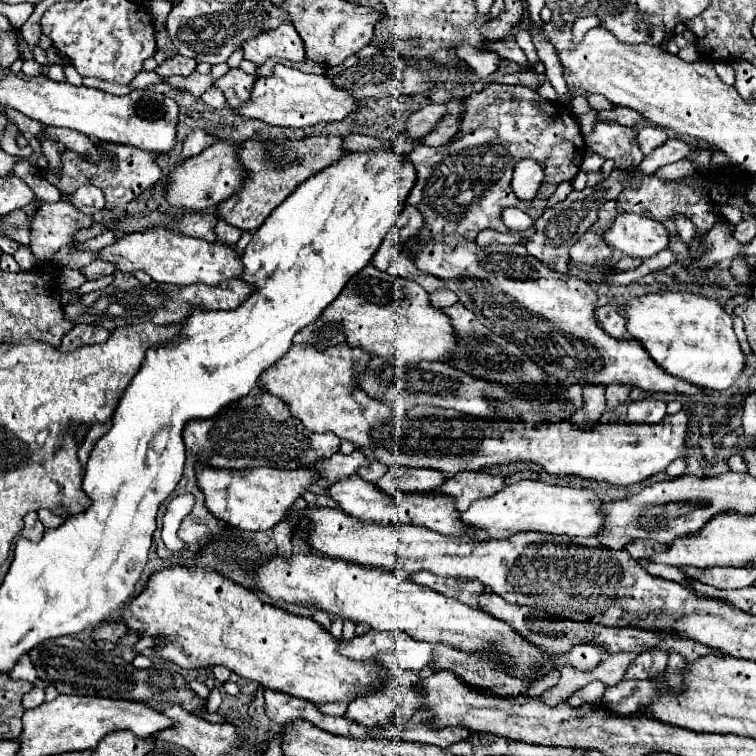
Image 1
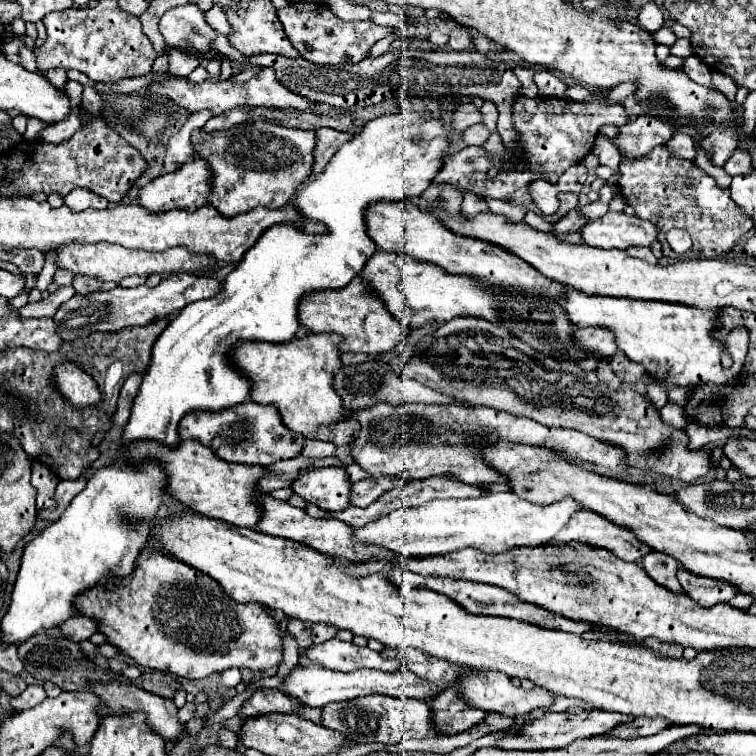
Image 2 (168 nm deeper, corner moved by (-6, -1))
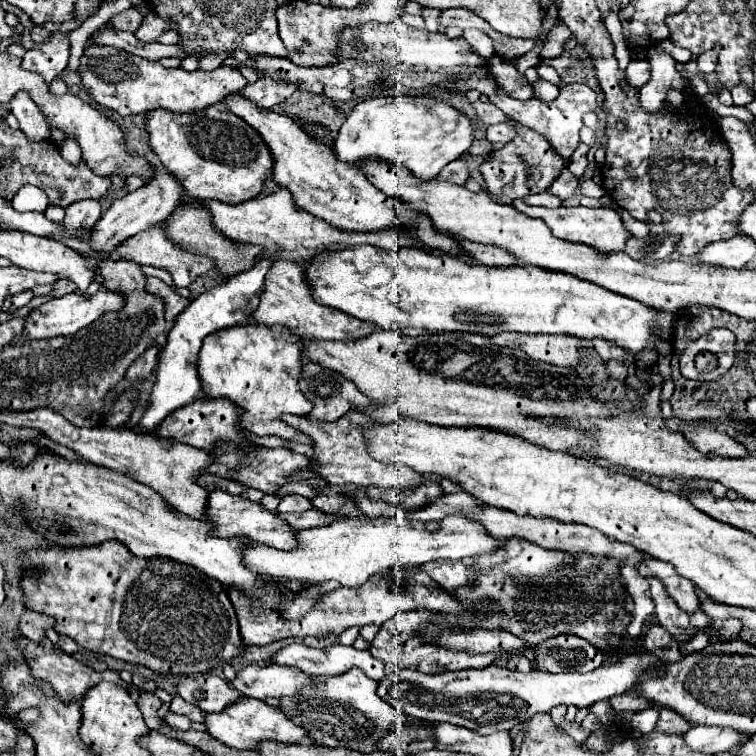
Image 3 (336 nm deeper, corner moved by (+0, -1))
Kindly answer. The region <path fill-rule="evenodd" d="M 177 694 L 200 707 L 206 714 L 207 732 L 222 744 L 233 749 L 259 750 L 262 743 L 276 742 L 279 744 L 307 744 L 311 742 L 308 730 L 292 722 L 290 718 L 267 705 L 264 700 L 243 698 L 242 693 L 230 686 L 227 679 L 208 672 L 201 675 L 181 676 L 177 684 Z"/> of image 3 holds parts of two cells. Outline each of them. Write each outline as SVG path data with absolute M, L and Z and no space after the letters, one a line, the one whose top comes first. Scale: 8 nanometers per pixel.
M208 672L201 675L181 676L177 694L200 707L205 713L221 713L229 705L243 698L242 693L230 686L227 679Z
M242 698L233 705L229 705L221 713L208 713L205 720L207 732L222 744L233 749L259 750L262 743L276 742L279 744L307 744L311 742L308 730L292 722L290 718L282 713L280 709L275 709L267 705L264 700Z

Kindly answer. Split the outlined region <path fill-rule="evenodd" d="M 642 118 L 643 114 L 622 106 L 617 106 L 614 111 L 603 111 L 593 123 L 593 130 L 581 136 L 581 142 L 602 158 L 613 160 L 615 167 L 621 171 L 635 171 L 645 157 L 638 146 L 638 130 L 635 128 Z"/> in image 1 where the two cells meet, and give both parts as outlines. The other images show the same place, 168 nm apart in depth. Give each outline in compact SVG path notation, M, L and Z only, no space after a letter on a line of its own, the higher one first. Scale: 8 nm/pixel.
M617 106L614 111L603 111L598 114L599 120L616 123L616 125L620 124L620 126L628 128L635 128L642 118L643 114L622 106Z
M596 119L593 130L581 136L583 146L604 159L613 160L621 171L635 171L644 155L637 143L638 130Z

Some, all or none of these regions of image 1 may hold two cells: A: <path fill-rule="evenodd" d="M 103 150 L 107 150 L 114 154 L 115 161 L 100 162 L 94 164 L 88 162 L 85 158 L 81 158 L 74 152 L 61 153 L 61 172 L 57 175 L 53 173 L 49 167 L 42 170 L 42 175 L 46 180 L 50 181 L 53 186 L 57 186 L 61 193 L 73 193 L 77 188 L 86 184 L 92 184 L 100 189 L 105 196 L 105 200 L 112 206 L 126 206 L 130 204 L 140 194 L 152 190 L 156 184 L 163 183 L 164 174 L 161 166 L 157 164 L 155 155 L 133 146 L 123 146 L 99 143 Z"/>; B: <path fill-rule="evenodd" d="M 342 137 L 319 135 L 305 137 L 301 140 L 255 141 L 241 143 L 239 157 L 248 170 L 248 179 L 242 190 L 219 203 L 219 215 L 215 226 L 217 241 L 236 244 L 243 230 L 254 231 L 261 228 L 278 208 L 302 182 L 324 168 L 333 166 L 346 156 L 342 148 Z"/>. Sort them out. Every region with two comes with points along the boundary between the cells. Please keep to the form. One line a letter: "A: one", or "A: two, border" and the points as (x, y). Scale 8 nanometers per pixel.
A: one
B: two, border (218, 216), (221, 216), (231, 225), (236, 225), (242, 230)

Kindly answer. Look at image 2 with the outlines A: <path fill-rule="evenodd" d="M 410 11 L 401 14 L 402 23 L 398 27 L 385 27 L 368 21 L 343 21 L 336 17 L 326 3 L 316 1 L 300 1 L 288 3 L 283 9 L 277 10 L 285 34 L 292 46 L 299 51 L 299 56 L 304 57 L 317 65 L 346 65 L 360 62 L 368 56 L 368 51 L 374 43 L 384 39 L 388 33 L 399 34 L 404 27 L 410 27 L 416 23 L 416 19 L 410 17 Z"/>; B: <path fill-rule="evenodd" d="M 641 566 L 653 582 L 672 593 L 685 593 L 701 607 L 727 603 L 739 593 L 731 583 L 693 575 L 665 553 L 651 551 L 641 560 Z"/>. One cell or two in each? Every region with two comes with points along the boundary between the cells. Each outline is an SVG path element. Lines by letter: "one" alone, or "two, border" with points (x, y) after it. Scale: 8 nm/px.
A: one
B: two, border (679, 566), (676, 570), (676, 578), (685, 592)

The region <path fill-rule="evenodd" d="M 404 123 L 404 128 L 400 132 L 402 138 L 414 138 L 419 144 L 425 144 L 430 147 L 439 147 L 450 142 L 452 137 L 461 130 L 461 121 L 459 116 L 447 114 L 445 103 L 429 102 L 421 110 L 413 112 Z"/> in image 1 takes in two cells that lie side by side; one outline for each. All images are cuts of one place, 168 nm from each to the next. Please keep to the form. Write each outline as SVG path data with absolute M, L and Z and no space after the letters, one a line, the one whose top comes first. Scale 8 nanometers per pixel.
M429 102L421 110L408 116L400 136L419 140L421 136L429 134L436 127L437 122L441 121L441 118L445 117L446 114L445 103Z
M446 114L437 122L437 125L429 134L421 136L418 140L419 144L425 144L430 147L439 147L450 142L452 137L461 130L461 121L459 116Z

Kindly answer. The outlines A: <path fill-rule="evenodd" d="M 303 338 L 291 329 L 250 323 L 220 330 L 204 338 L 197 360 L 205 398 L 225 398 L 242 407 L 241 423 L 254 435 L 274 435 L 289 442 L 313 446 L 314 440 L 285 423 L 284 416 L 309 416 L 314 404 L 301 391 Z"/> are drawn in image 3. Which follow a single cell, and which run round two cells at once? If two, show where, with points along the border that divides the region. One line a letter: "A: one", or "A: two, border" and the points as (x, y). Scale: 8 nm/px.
A: one

